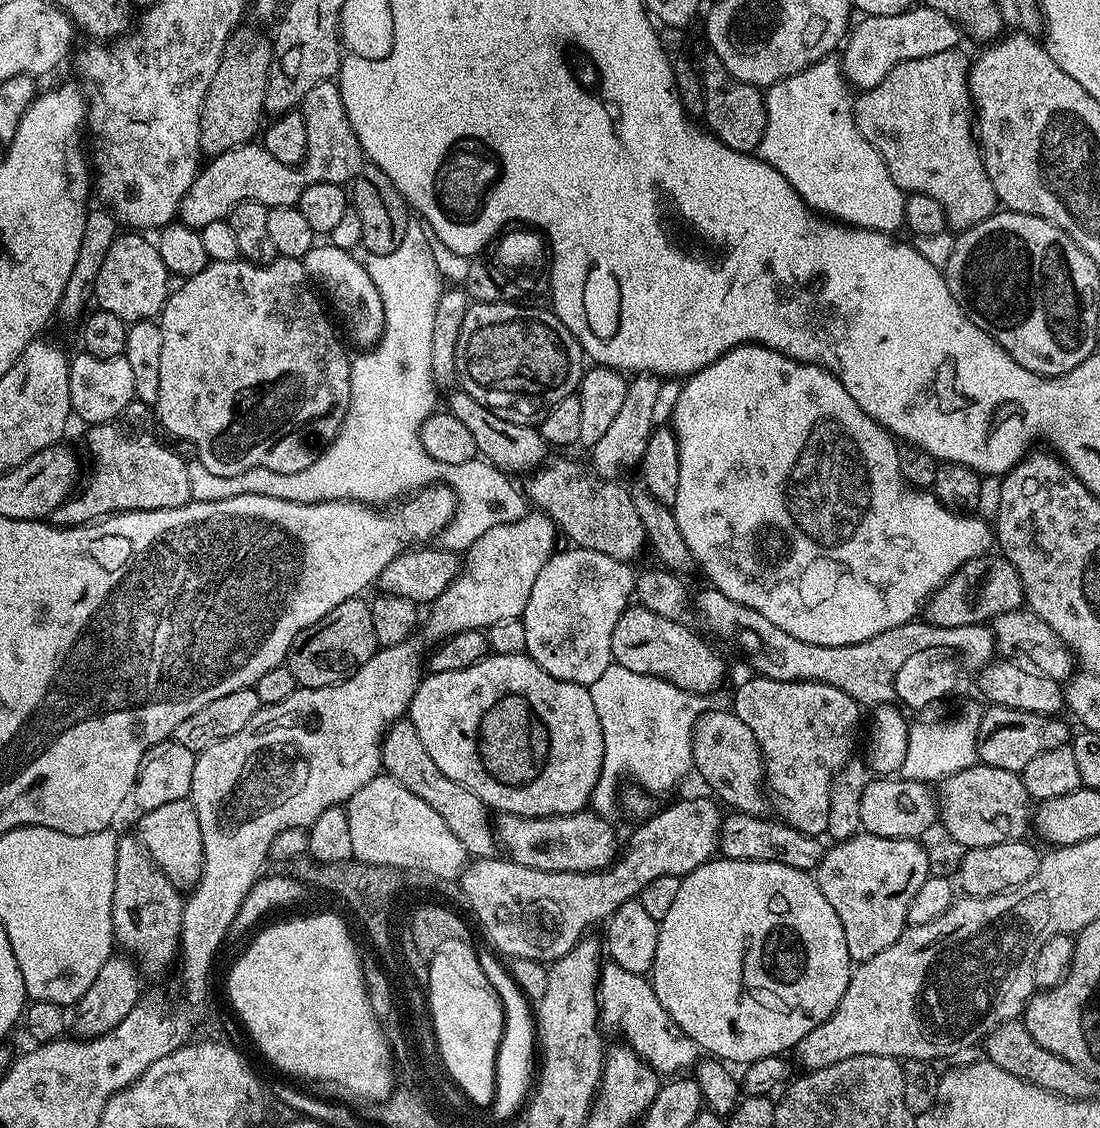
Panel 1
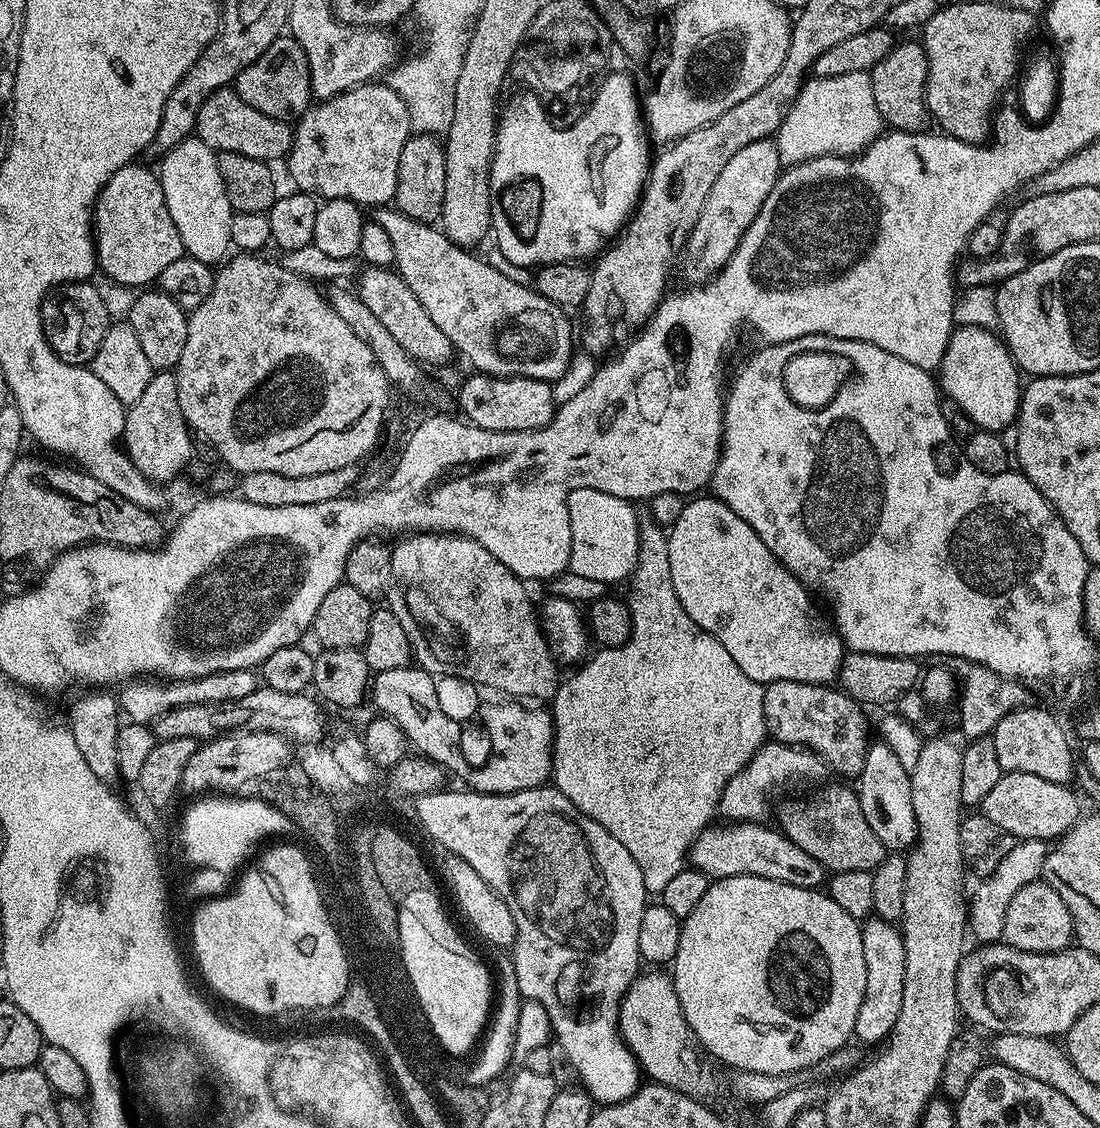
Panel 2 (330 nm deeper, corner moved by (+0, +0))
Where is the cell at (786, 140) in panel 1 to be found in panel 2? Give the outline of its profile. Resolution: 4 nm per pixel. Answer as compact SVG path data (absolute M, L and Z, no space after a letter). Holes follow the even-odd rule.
M868 72L821 76L812 78L812 81L809 79L801 87L796 100L785 113L779 131L775 133L774 143L780 155L781 165L791 166L801 164L803 160L813 160L816 156L854 156L875 142L884 127L884 119L874 102L872 78Z

